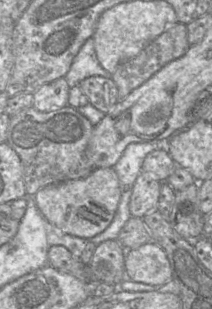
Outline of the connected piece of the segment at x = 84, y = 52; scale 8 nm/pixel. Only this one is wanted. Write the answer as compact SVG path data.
M89 38L75 56L64 79L70 87L75 87L81 81L93 76L110 78L111 74L100 65L96 57L94 41Z

